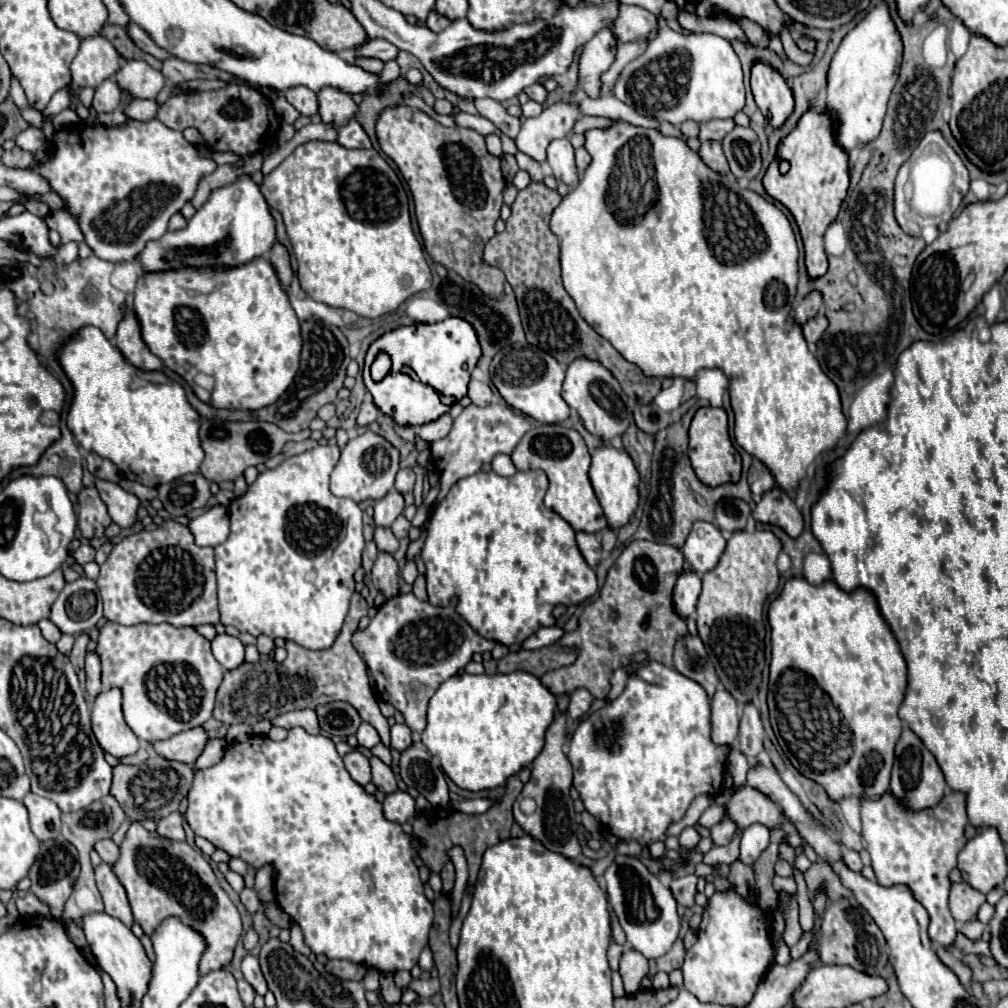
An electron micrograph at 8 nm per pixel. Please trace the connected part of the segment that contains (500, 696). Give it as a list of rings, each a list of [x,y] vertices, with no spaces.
[[[529,672],[511,674],[459,674],[445,680],[429,700],[427,728],[421,734],[425,748],[441,760],[445,774],[465,790],[489,790],[501,786],[509,776],[529,766],[543,750],[543,736],[557,710],[557,700],[541,680]]]

